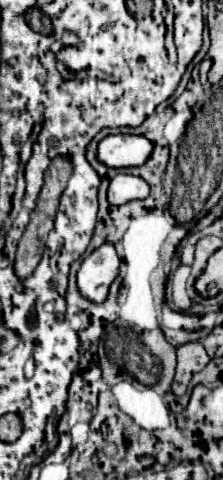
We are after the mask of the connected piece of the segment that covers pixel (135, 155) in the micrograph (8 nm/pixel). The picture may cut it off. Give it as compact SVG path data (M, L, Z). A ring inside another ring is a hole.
M108 135L98 145L98 159L114 169L144 165L154 145L144 135Z

